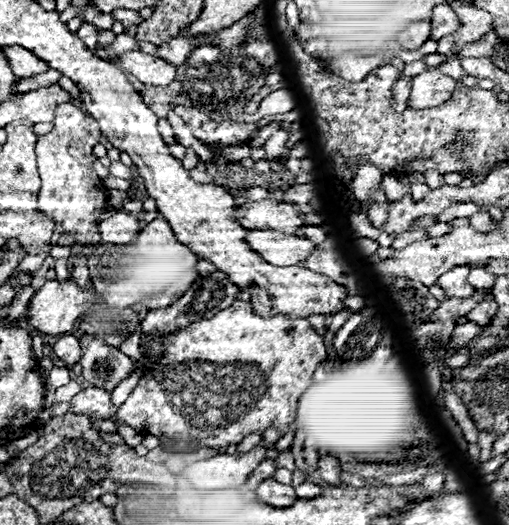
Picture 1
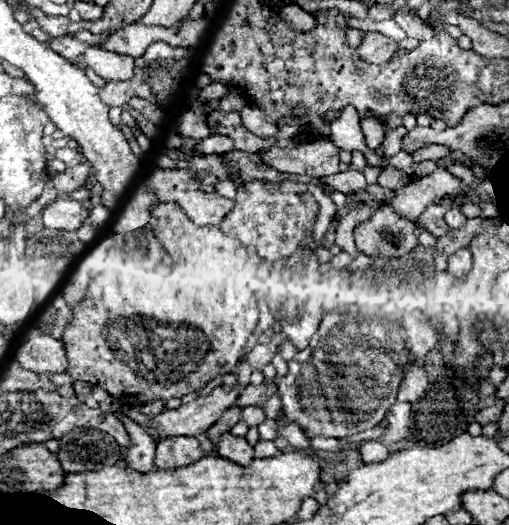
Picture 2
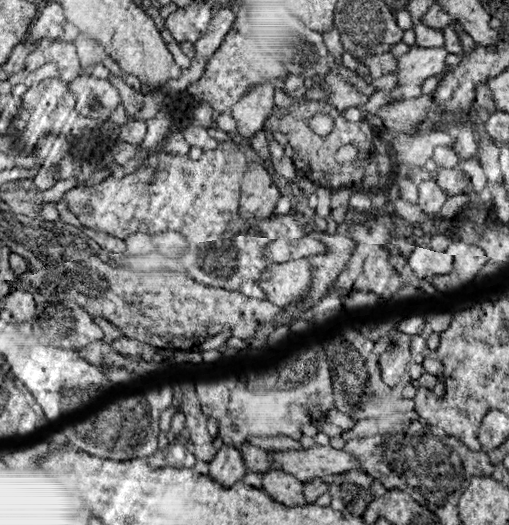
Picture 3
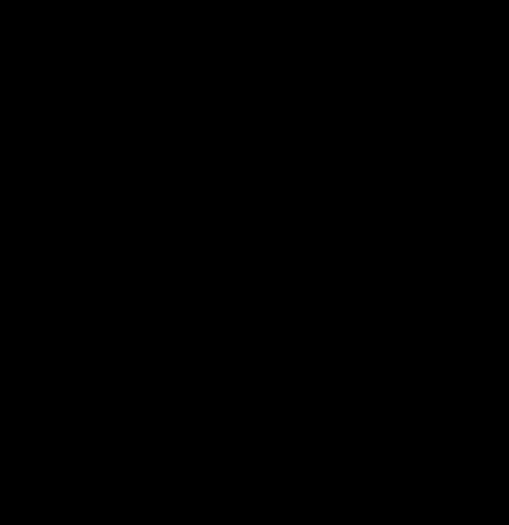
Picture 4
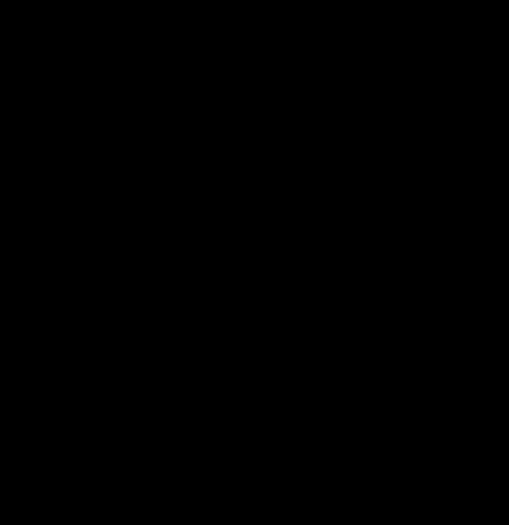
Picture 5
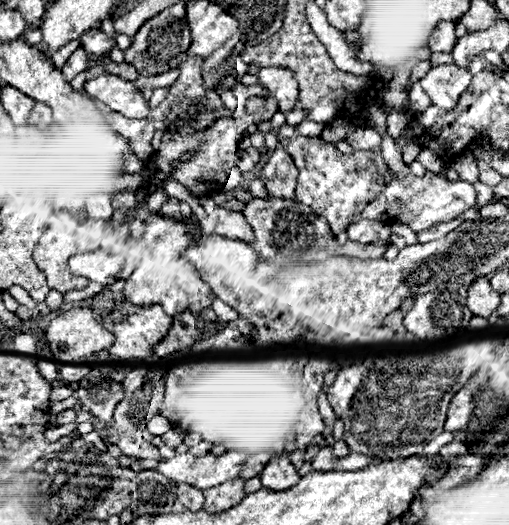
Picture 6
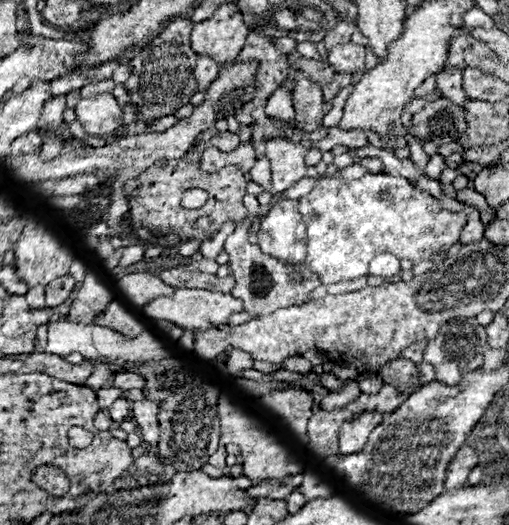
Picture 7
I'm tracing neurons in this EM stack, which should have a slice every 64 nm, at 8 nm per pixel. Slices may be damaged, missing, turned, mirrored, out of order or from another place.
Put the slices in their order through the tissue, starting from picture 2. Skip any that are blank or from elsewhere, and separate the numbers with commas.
2, 1, 6, 3, 7

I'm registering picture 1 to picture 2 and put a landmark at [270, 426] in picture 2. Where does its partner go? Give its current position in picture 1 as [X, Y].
[313, 473]

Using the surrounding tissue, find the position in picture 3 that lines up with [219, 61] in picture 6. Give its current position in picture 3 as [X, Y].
[306, 41]

